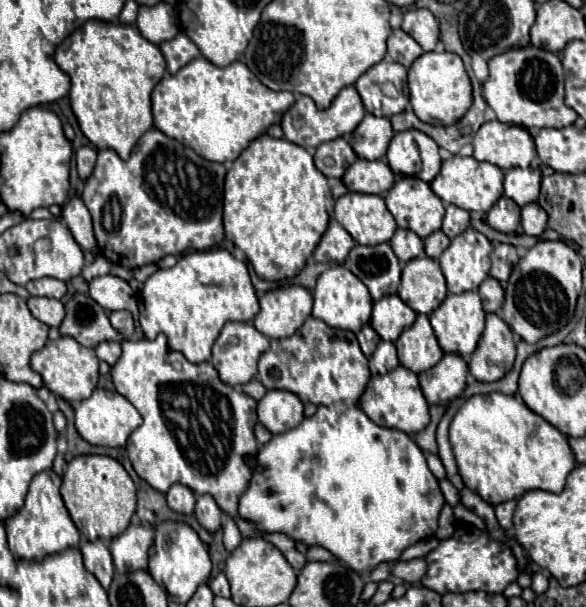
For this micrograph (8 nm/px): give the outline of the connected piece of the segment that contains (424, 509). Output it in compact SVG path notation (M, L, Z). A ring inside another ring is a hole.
M320 406L316 410L316 414L310 416L310 418L304 418L300 426L296 426L296 428L284 432L284 434L274 434L272 440L266 446L260 446L256 462L266 466L266 470L264 472L256 472L252 482L250 482L248 492L242 494L240 506L238 506L240 516L250 520L250 522L254 522L258 526L258 530L262 530L262 532L284 532L290 538L294 538L296 542L304 542L308 546L316 546L316 544L324 546L338 560L346 562L356 572L370 572L380 562L398 560L398 556L402 554L404 548L416 544L422 538L434 536L436 530L438 530L438 514L442 510L444 496L442 496L442 492L438 488L438 480L434 478L434 474L426 466L426 458L424 458L422 450L414 444L414 440L408 434L404 434L400 430L394 430L394 428L382 428L382 426L374 424L358 406L354 406L354 408L350 408L348 412L342 412L342 414L336 414L336 412L328 410L326 406Z

